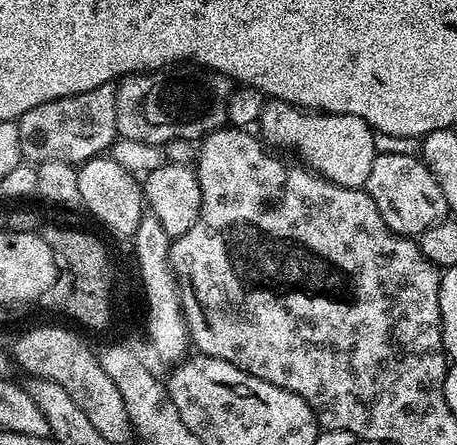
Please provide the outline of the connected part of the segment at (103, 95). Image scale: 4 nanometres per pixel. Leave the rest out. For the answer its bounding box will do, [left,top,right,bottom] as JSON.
[17,83,119,165]

